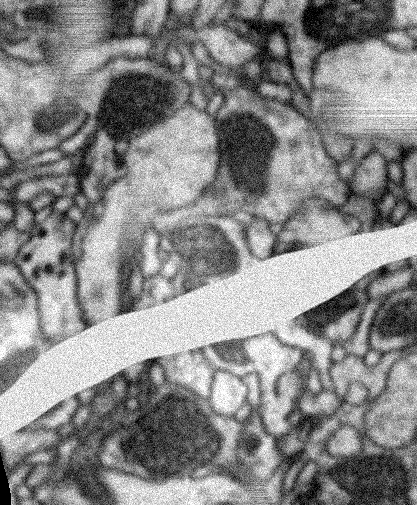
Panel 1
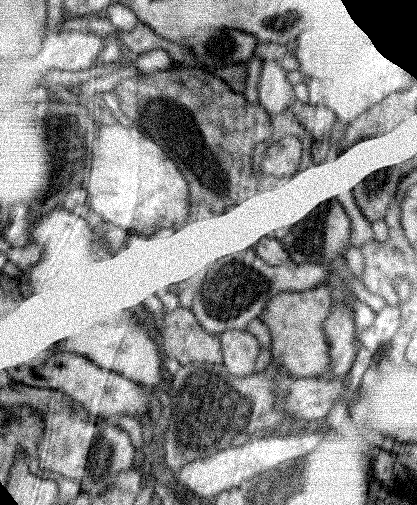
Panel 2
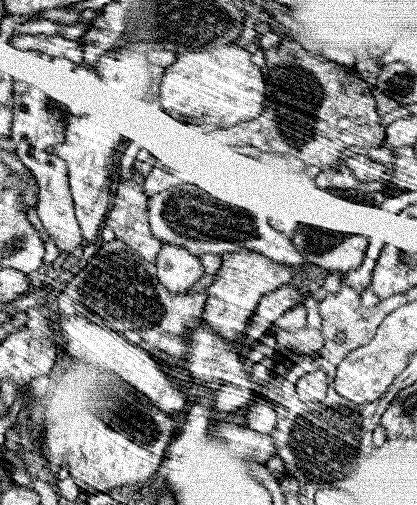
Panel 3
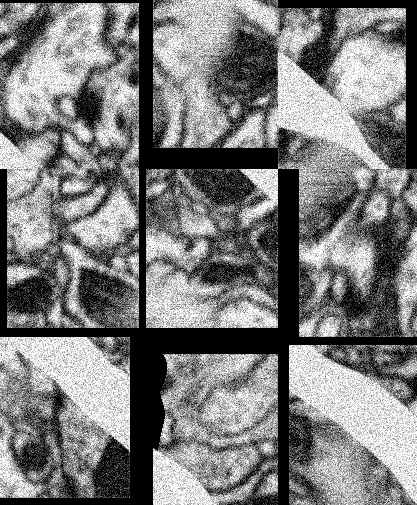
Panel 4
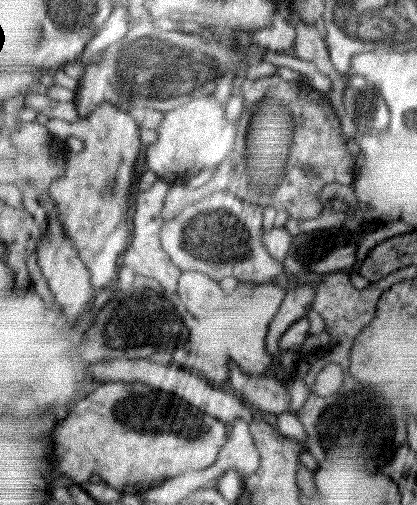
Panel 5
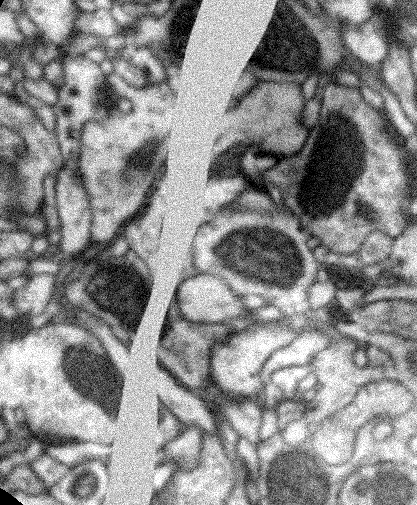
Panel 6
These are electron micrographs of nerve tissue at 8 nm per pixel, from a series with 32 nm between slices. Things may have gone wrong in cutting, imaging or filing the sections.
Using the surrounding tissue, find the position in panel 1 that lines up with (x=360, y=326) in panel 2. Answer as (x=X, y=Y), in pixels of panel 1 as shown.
(x=307, y=392)

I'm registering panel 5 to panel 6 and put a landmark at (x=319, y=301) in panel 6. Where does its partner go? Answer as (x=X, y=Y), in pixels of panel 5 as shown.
(x=281, y=254)

